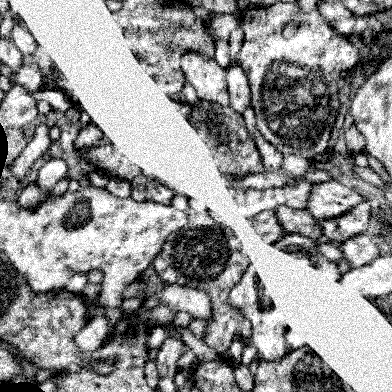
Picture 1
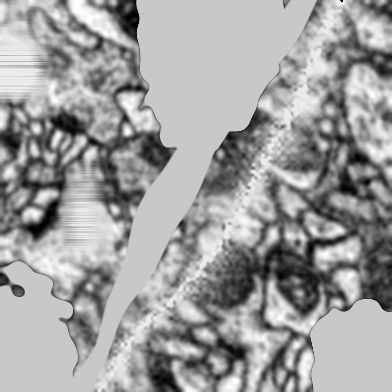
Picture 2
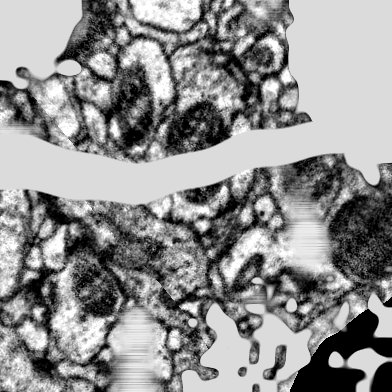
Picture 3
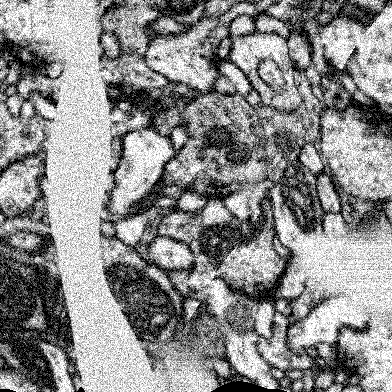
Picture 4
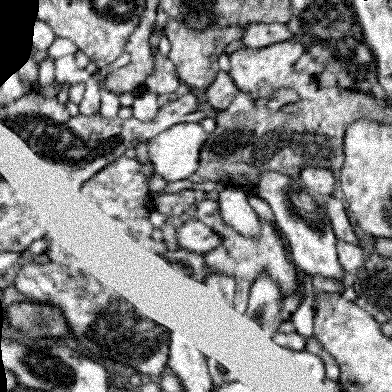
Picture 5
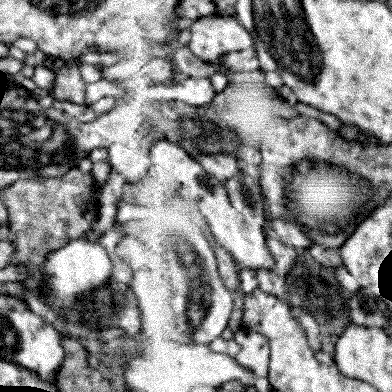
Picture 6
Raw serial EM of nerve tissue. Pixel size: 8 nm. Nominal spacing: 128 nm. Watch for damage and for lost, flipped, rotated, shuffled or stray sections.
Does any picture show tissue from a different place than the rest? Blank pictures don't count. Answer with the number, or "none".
none

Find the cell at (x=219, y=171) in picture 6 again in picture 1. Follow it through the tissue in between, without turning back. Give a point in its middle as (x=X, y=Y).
(x=330, y=198)

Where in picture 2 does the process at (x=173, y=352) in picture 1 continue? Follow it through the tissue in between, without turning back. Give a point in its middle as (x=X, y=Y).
(x=173, y=346)

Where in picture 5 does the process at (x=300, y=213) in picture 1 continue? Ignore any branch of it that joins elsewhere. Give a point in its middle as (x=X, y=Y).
(x=251, y=140)

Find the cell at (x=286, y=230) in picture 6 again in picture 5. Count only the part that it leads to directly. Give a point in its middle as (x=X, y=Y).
(x=388, y=249)

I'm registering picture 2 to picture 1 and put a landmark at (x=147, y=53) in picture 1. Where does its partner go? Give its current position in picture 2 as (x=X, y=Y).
(x=86, y=110)

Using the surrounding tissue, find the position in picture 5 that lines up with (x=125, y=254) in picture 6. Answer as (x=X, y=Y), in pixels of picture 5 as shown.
(x=183, y=231)

